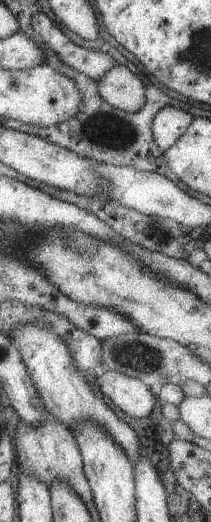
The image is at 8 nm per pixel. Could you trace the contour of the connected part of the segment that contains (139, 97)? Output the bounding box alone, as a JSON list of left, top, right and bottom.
[97,65,146,113]

